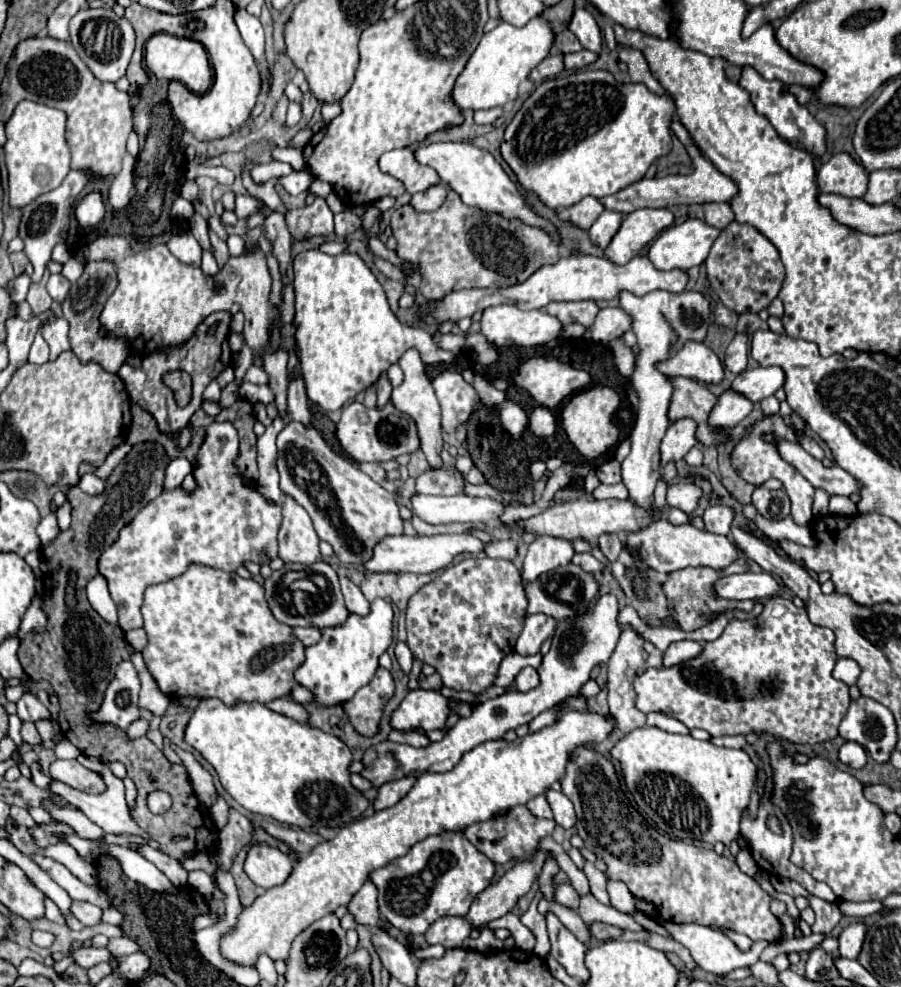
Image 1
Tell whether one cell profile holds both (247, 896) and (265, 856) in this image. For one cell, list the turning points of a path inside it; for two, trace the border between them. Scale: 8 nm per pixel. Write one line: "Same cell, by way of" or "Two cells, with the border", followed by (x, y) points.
Two cells, with the border (249, 848), (243, 866), (244, 871), (256, 885), (265, 890)

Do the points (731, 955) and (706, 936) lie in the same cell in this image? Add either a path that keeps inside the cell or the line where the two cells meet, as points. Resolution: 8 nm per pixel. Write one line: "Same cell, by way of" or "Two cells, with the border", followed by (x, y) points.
Same cell, by way of (720, 948)

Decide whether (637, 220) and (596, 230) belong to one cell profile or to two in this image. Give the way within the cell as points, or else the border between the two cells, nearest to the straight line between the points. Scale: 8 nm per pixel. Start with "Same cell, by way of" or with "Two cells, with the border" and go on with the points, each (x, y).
Two cells, with the border (605, 250), (618, 232), (618, 229), (620, 229), (625, 214)

